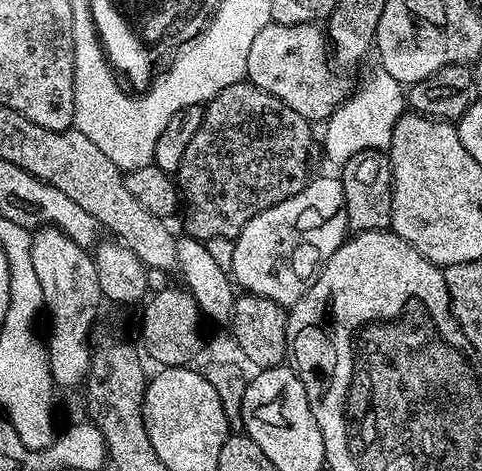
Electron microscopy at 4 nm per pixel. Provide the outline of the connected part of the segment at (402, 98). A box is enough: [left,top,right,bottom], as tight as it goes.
[324,70,407,168]

